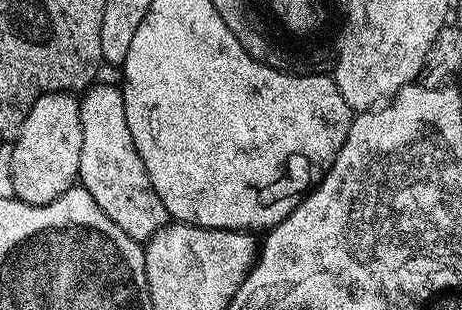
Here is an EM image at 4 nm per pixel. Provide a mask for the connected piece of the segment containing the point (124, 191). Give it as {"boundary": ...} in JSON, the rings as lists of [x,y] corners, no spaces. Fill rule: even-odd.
{"boundary":[[[112,85],[91,86],[79,98],[82,119],[82,159],[80,160],[79,184],[84,184],[87,196],[105,211],[112,209],[157,209],[163,210],[162,199],[150,183],[150,175],[130,139],[130,127],[126,127],[124,95]]]}

